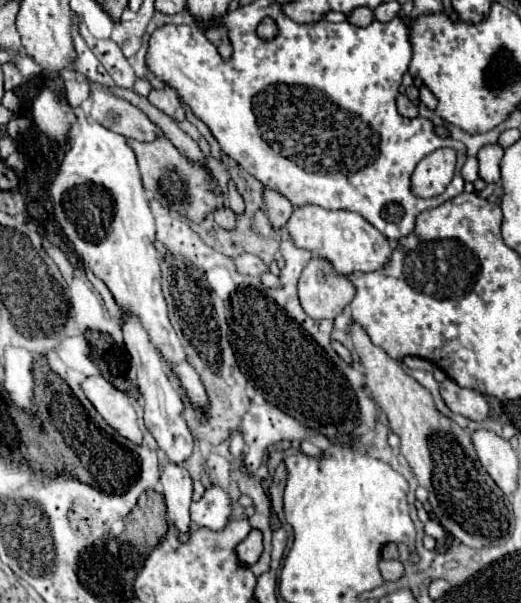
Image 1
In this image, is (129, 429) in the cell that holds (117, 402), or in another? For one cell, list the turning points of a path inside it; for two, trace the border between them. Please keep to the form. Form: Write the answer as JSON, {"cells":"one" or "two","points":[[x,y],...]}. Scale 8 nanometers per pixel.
{"cells":"one","points":[[123,416]]}

